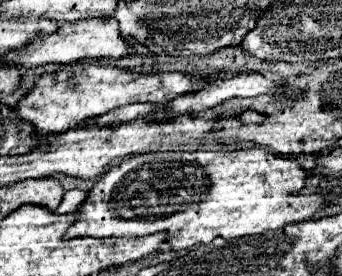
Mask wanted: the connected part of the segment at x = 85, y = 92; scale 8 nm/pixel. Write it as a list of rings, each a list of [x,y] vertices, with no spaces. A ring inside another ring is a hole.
[[[85,64],[73,68],[73,84],[55,80],[53,86],[35,86],[17,106],[17,114],[31,122],[39,134],[63,132],[79,126],[85,118],[107,114],[113,108],[133,104],[133,102],[153,102],[167,104],[175,96],[193,92],[203,86],[203,80],[181,74],[181,72],[159,72],[159,74],[133,74],[129,70],[119,70],[113,66],[93,66]]]

